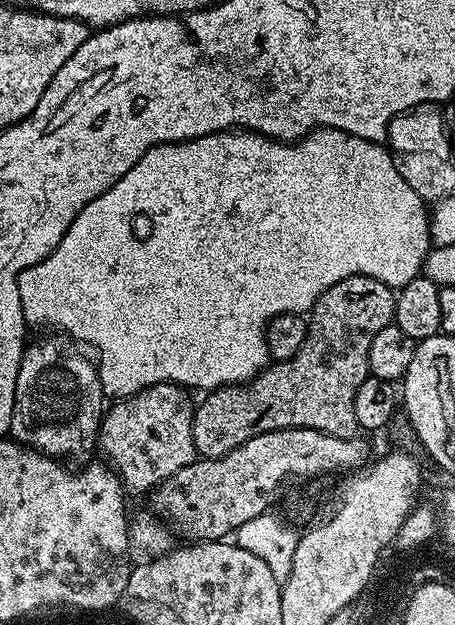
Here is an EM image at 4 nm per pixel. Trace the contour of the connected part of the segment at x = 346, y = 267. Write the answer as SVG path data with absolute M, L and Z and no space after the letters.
M233 128L230 130L220 130L216 134L207 134L189 142L164 142L161 146L150 147L142 156L142 160L138 160L138 164L134 164L134 168L130 168L130 172L126 172L126 176L122 176L122 180L118 180L118 184L114 184L106 192L102 192L102 196L98 196L84 205L82 212L78 212L78 216L70 224L66 236L62 236L62 240L53 254L46 256L38 264L34 264L22 271L18 276L18 296L22 300L24 321L29 327L53 326L56 329L53 331L59 332L61 335L67 336L77 343L89 342L96 349L96 370L100 373L100 383L102 384L105 395L109 399L132 398L138 392L150 388L154 384L162 384L163 382L172 382L174 385L183 386L192 392L208 392L208 382L200 382L200 378L204 378L204 374L208 374L208 378L216 378L216 387L239 386L241 382L252 381L265 366L269 365L270 357L267 350L265 330L268 327L268 323L278 317L279 314L307 315L312 307L315 306L317 300L331 286L338 284L342 280L346 280L350 276L361 274L393 288L404 286L410 280L421 277L424 269L424 261L432 245L429 207L420 199L418 192L414 192L414 188L410 188L410 184L406 184L406 180L402 180L402 172L398 172L391 153L381 143L362 140L358 136L347 134L334 128L317 128L298 142L276 142L273 138L268 138L264 134L257 134L247 128Z

